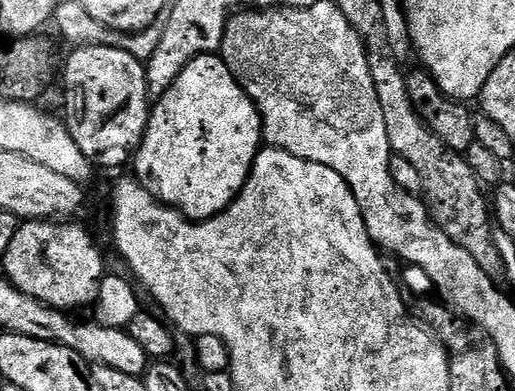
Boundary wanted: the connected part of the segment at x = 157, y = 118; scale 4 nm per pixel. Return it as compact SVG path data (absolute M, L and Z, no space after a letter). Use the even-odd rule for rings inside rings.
M201 53L178 75L178 79L151 106L148 126L134 158L135 180L146 187L163 205L177 209L189 221L205 221L218 215L240 193L248 181L256 154L262 148L262 126L256 104L230 75L219 55Z

